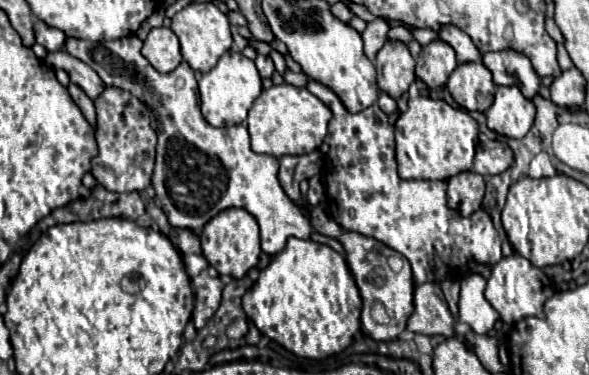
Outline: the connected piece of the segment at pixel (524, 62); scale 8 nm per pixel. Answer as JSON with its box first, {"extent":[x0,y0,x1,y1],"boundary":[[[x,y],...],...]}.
{"extent":[483,48,539,98],"boundary":[[[513,48],[501,52],[485,52],[483,64],[493,72],[493,82],[501,86],[517,84],[527,98],[539,92],[539,76],[533,72],[529,58]]]}

